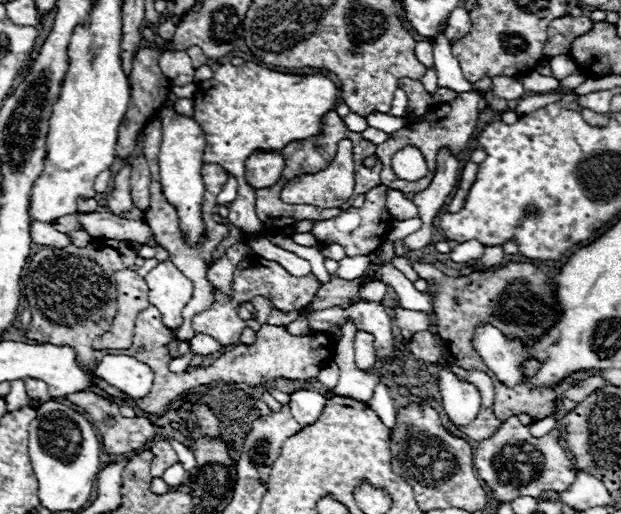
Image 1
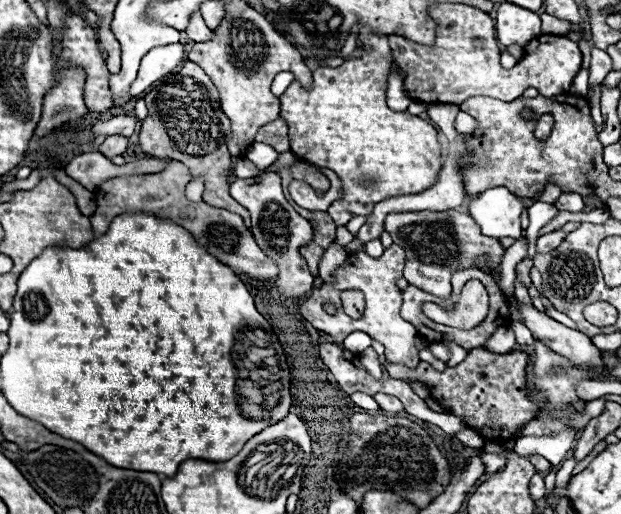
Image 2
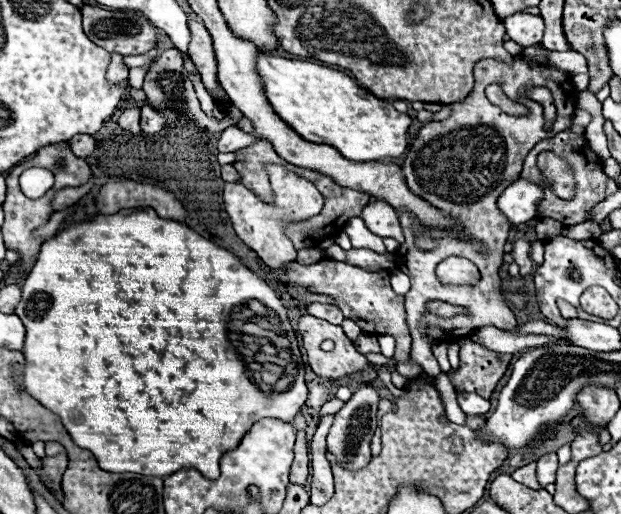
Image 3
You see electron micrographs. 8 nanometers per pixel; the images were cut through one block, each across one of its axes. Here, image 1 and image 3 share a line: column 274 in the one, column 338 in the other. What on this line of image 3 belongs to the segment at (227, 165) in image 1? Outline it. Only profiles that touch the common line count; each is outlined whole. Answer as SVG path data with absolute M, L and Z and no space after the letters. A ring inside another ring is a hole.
M258 52L256 70L264 84L264 94L266 94L268 102L272 104L274 112L304 140L334 146L336 150L340 150L340 154L344 158L354 160L354 162L398 158L406 152L406 146L408 146L406 132L410 126L410 116L396 112L392 104L388 104L388 102L372 96L364 88L360 88L350 76L346 76L338 70L314 64L314 62L308 62L308 60L290 60L290 58L284 58L278 54L266 54L266 52Z

